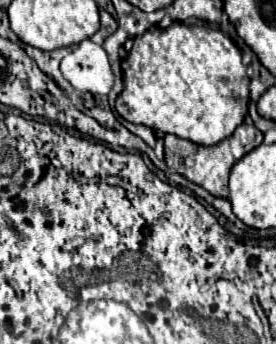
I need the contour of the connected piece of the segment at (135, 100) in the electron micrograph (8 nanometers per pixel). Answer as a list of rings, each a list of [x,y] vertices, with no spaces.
[[[176,22],[174,26],[166,28],[166,30],[160,30],[160,28],[150,28],[148,32],[144,32],[142,36],[136,36],[134,38],[134,46],[128,54],[128,70],[124,70],[124,90],[120,92],[120,96],[116,98],[116,112],[132,122],[132,124],[144,124],[152,130],[160,130],[164,134],[174,134],[178,138],[184,138],[184,140],[190,140],[194,144],[202,144],[202,146],[212,146],[212,144],[218,144],[220,140],[228,138],[236,126],[242,124],[246,112],[248,112],[248,84],[250,84],[250,78],[246,74],[246,66],[242,64],[242,54],[240,49],[236,46],[234,41],[228,36],[224,36],[220,30],[204,24],[204,26],[196,26],[196,24],[182,24],[182,22]]]

